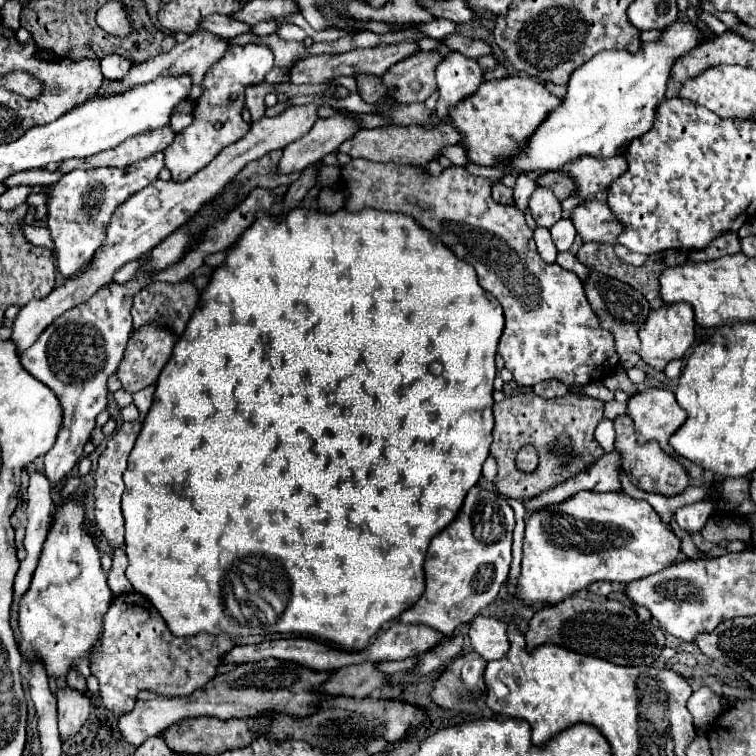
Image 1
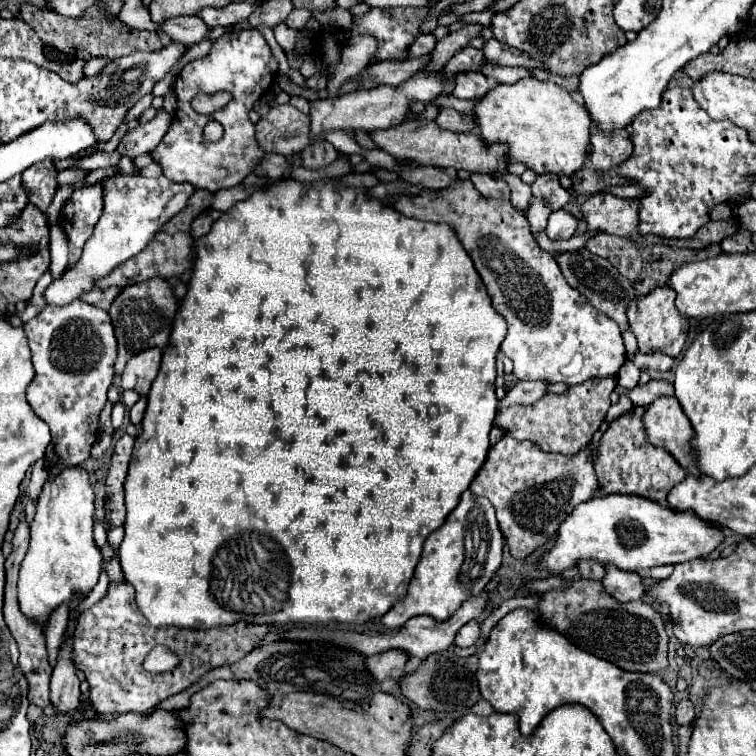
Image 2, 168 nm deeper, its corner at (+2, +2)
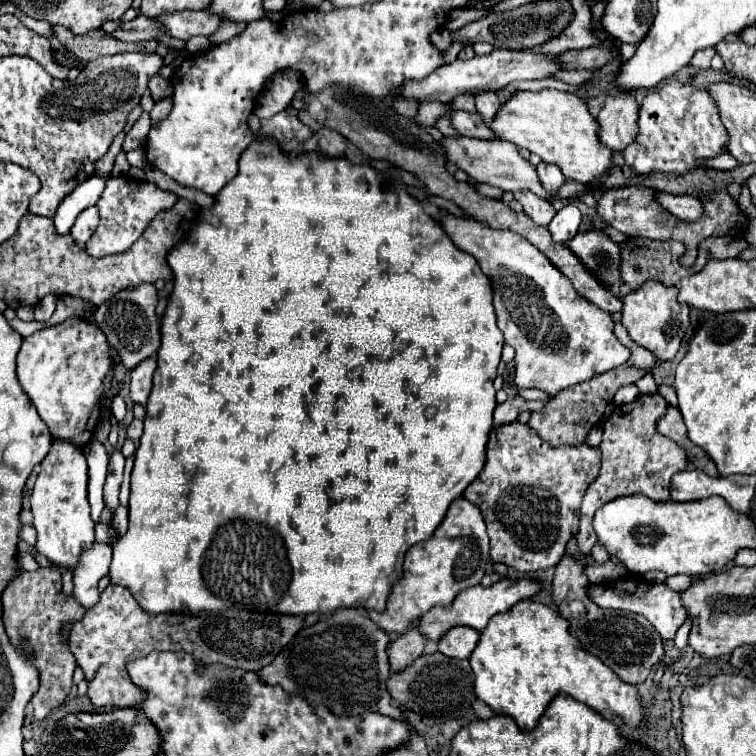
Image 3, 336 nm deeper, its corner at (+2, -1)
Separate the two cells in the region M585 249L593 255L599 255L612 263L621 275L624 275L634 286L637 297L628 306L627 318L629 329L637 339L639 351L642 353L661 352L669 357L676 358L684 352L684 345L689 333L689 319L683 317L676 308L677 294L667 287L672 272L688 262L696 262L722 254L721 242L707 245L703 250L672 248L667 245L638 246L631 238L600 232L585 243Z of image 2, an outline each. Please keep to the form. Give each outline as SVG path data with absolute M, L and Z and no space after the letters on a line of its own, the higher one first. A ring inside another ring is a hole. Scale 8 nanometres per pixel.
M600 232L588 242L585 243L585 249L591 251L593 255L599 255L612 263L613 267L618 269L621 275L624 275L634 286L634 290L639 295L647 295L655 287L667 286L668 280L672 276L672 272L676 271L681 265L688 262L696 262L722 254L721 242L707 245L703 250L692 250L684 248L672 248L667 245L657 244L655 246L644 247L638 246L636 242L632 242L631 238L618 237L616 235Z
M667 286L655 287L647 295L639 295L628 306L627 318L629 329L637 339L642 353L661 352L676 358L684 352L684 345L689 333L689 319L683 317L676 308L677 294Z

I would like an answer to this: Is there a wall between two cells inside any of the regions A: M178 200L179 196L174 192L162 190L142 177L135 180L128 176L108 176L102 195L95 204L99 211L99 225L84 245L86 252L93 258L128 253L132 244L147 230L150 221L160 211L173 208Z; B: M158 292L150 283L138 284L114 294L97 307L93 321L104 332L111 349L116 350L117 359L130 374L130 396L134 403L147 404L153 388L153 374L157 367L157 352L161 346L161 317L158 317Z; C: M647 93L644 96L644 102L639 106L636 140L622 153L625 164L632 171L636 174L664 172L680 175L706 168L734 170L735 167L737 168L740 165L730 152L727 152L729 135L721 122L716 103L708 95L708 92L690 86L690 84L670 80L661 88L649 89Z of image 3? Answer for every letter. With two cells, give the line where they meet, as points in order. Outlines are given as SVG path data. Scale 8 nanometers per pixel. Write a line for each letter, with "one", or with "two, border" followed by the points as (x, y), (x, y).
A: one
B: two, border (155, 358), (153, 356), (147, 357), (139, 361), (128, 372)
C: two, border (726, 152), (702, 159), (699, 162), (702, 168)

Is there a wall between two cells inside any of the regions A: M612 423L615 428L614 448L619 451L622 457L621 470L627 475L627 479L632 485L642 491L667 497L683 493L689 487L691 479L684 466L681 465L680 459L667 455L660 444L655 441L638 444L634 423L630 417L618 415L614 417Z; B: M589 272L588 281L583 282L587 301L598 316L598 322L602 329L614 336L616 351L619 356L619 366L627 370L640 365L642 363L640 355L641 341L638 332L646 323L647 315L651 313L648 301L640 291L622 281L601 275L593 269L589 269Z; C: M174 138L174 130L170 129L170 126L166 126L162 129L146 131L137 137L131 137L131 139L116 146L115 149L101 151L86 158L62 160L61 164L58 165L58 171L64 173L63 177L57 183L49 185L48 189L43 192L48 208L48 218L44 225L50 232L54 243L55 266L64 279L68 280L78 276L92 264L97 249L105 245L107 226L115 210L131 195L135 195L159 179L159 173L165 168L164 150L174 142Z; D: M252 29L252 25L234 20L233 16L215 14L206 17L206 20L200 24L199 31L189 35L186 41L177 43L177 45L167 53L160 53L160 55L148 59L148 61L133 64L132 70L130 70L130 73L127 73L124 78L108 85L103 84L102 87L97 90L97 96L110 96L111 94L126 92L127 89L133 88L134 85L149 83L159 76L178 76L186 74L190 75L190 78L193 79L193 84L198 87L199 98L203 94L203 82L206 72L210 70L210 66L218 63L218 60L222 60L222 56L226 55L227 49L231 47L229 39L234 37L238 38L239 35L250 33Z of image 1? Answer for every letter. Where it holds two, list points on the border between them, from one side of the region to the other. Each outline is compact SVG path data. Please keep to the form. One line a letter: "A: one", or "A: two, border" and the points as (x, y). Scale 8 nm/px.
A: one
B: one
C: two, border (163, 152), (153, 152), (121, 168), (103, 166), (70, 170), (64, 174)
D: two, border (199, 30), (210, 31), (214, 35), (223, 36), (228, 40)

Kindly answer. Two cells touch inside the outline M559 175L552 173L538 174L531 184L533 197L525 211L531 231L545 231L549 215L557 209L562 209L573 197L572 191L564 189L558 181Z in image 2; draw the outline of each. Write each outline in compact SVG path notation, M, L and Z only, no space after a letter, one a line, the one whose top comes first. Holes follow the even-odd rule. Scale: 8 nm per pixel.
M552 173L538 174L531 184L531 192L537 198L545 198L553 211L562 209L573 197L572 191L564 189L558 181L559 175Z
M533 196L524 213L526 219L528 219L531 231L534 233L545 231L549 215L551 215L552 212L553 209L551 209L549 202L547 202L545 198L537 198L537 196Z

